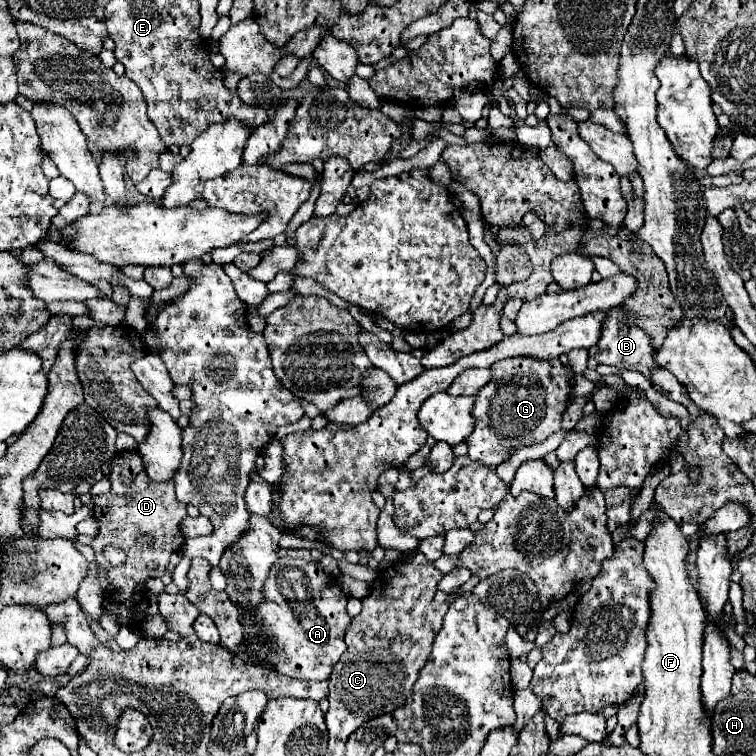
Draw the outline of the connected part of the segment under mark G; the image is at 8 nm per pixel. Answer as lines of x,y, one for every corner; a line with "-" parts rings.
510,358
490,366
492,378
476,394
472,416
476,418
474,432
466,438
468,456
486,466
498,466
522,446
544,442
550,434
560,430
562,414
570,398
568,370
558,358

